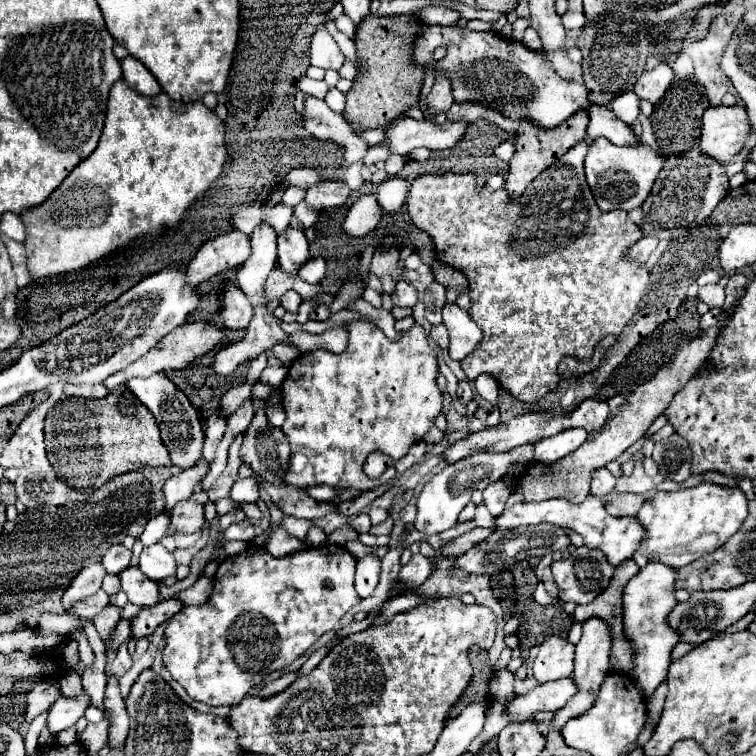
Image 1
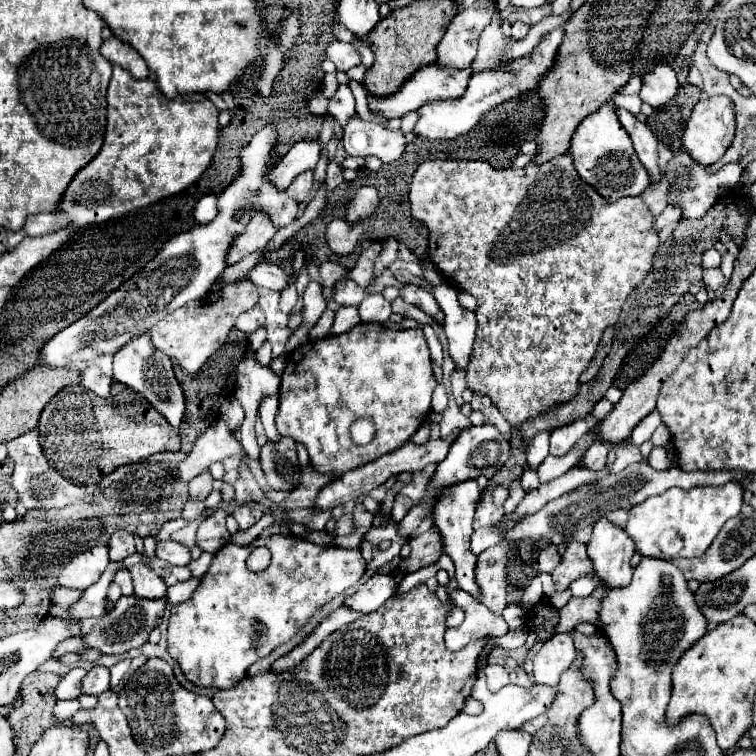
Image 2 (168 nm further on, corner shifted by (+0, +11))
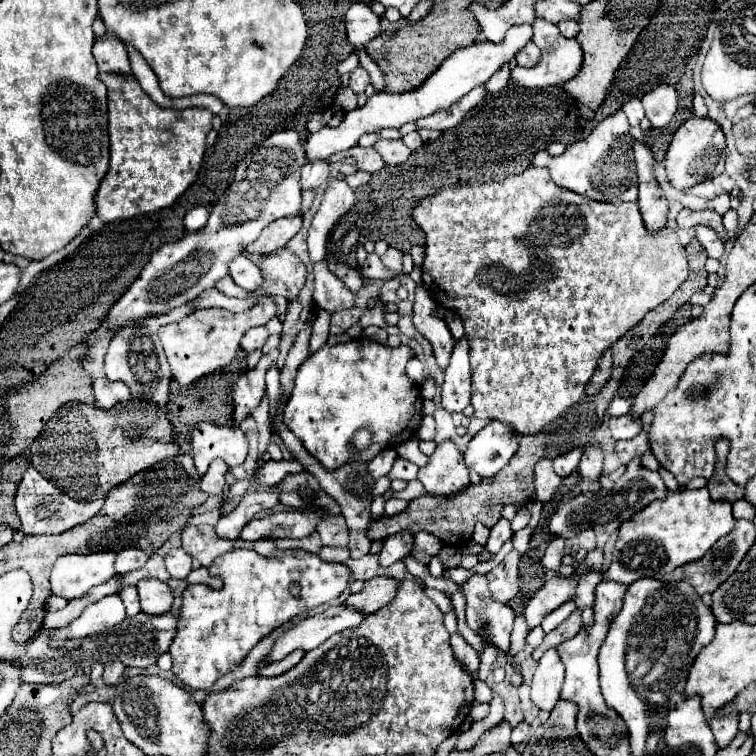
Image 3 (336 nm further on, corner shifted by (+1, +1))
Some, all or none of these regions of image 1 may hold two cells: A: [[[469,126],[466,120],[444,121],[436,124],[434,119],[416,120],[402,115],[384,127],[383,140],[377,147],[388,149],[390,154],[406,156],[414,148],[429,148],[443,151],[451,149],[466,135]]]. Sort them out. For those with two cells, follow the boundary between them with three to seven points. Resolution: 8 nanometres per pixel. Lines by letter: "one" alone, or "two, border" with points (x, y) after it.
A: one

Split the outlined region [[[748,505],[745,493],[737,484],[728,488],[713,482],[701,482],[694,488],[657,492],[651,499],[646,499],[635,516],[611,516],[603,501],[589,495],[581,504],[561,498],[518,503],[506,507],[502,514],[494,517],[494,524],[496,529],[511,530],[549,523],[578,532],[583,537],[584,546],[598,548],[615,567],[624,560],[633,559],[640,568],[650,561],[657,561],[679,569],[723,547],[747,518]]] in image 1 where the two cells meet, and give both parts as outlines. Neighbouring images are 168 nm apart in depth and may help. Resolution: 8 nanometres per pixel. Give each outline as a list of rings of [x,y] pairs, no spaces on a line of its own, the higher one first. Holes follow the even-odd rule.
[[[701,482],[694,488],[681,489],[676,492],[659,491],[651,499],[647,498],[636,514],[644,526],[644,537],[639,547],[633,552],[632,559],[640,568],[645,567],[650,561],[667,564],[668,567],[676,569],[686,567],[695,560],[702,559],[705,555],[710,555],[723,547],[723,544],[741,528],[747,518],[748,505],[749,501],[745,497],[745,493],[738,488],[737,484],[728,488],[713,484],[713,482]]]
[[[589,495],[581,504],[573,504],[561,498],[542,500],[541,502],[518,503],[506,507],[499,516],[494,517],[496,529],[511,530],[522,526],[549,523],[561,529],[578,532],[588,548],[598,548],[607,557],[608,563],[618,567],[624,560],[632,559],[633,552],[639,547],[644,537],[644,526],[635,516],[611,516],[605,509],[604,502]]]

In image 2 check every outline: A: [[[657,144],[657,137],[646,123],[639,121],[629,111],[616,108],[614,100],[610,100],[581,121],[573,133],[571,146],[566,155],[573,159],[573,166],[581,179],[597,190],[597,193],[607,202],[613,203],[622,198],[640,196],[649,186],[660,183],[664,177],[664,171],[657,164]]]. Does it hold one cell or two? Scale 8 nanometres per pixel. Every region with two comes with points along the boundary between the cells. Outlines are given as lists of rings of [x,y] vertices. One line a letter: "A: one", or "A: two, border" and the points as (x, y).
A: two, border (616, 108), (615, 112), (619, 123), (630, 138), (636, 155), (646, 170), (652, 184)

